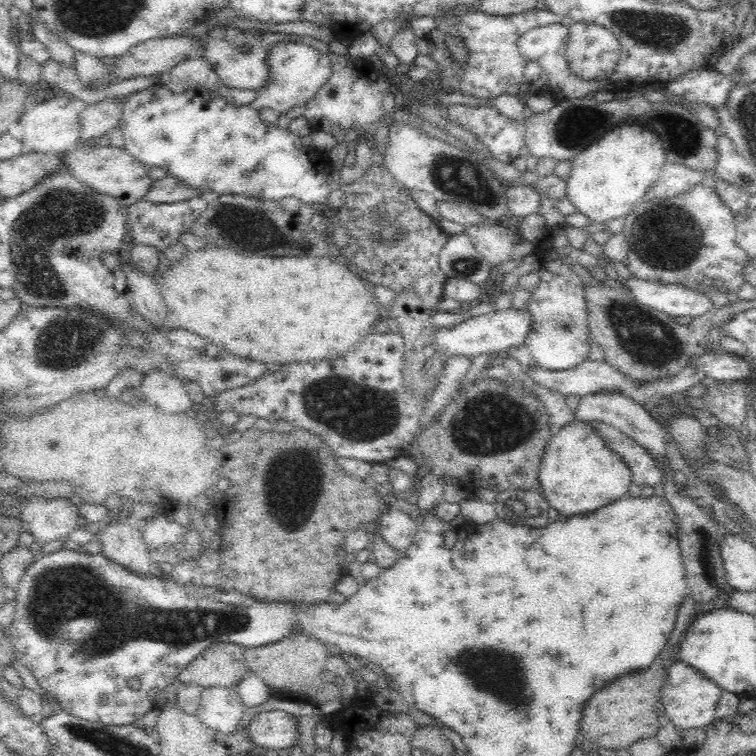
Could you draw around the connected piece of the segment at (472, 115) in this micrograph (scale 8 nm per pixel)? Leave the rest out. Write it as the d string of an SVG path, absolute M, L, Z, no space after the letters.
M450 104L446 105L446 108L450 122L456 122L456 124L476 135L477 139L486 145L492 153L492 157L496 160L503 163L513 163L520 156L520 151L525 147L525 122L507 118L492 105L466 106L463 104Z

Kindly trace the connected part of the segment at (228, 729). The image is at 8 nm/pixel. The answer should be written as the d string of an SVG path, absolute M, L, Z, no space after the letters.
M232 687L203 689L199 705L196 716L203 726L221 733L234 733L236 725L248 711L238 691Z

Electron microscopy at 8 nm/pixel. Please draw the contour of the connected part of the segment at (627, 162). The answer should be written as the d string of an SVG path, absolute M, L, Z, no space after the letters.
M626 122L608 130L608 134L592 142L570 161L572 171L566 180L567 198L590 222L608 223L626 216L636 202L649 193L667 157L656 132L640 123Z

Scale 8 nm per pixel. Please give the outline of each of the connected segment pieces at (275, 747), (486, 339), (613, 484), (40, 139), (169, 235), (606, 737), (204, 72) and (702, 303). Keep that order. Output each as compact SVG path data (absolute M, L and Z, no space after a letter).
M270 710L260 712L252 718L247 725L248 739L256 745L256 750L271 751L275 754L284 753L289 747L298 743L298 732L296 718L283 710Z
M528 309L493 310L488 314L471 317L450 328L438 328L434 332L434 349L448 356L480 357L495 353L502 360L502 355L509 349L525 344L532 326L532 314Z
M578 419L567 422L551 435L539 466L538 481L540 481L539 490L548 500L550 508L554 508L552 515L557 517L591 513L617 498L628 496L628 486L633 482L632 471L626 465L626 461L608 447L608 443L600 437L600 433L596 433L596 429L589 421L578 421Z
M57 94L53 99L35 103L19 119L21 140L36 153L64 154L82 143L80 137L80 113L87 104L74 95Z
M201 197L190 198L185 202L154 203L140 200L127 207L127 229L132 243L153 246L164 252L169 246L179 244L180 236L184 232L191 232L196 218L200 218L202 211L207 208L207 201Z
M640 670L621 677L610 686L596 692L588 706L584 706L584 716L580 720L580 730L584 738L592 740L592 747L618 751L632 747L643 739L655 738L660 728L656 703L660 701L661 689L665 686L665 670Z
M202 56L176 63L170 70L158 75L159 82L168 86L174 94L184 92L191 85L202 85L216 91L217 83L220 82L212 65Z
M636 278L626 279L625 284L638 304L671 317L690 316L694 319L713 307L707 294L681 284L664 284Z

